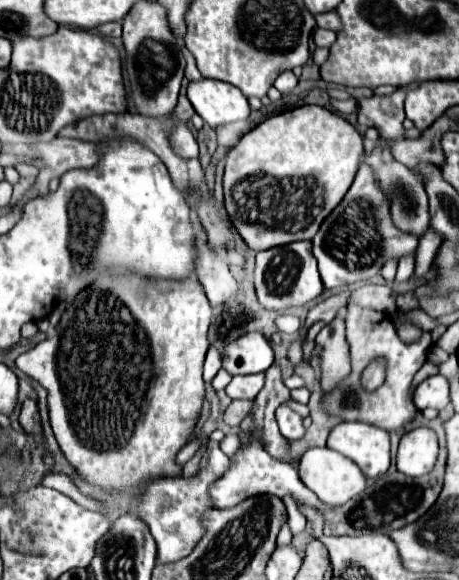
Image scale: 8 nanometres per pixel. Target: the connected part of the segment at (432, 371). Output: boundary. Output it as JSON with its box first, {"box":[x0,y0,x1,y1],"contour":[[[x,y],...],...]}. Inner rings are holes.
{"box":[411,363,439,395],"contour":[[[425,363],[415,374],[413,384],[411,387],[411,395],[413,395],[415,388],[425,379],[439,373],[439,367],[433,363]]]}

